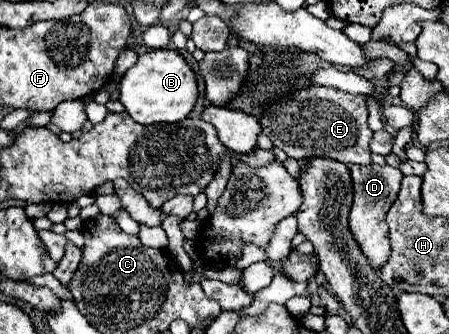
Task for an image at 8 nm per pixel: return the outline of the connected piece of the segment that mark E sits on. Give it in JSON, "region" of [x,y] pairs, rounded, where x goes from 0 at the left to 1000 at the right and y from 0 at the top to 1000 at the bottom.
{"region":[[[690,257],[673,275],[655,275],[650,293],[624,293],[588,347],[579,347],[584,395],[610,425],[610,443],[628,443],[646,473],[735,473],[762,491],[824,491],[824,413],[829,389],[820,383],[820,299],[824,287],[775,281],[748,263]]]}

